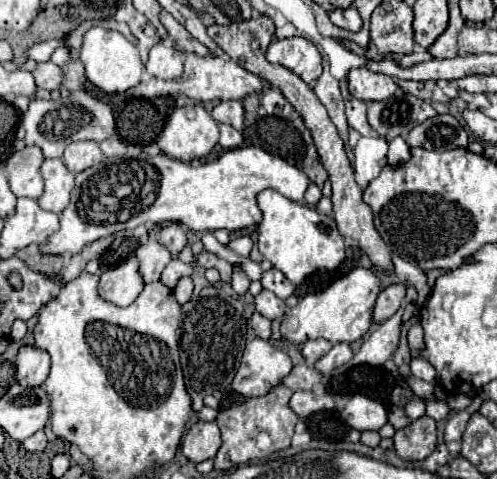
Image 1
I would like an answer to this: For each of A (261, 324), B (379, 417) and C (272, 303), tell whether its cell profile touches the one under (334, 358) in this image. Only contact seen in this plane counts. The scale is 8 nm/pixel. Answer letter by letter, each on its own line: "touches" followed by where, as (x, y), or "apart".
A: apart
B: apart
C: apart

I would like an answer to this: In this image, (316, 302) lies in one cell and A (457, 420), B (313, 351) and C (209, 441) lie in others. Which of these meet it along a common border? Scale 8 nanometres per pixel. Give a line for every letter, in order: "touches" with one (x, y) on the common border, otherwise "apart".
A: apart
B: touches (317, 338)
C: apart

